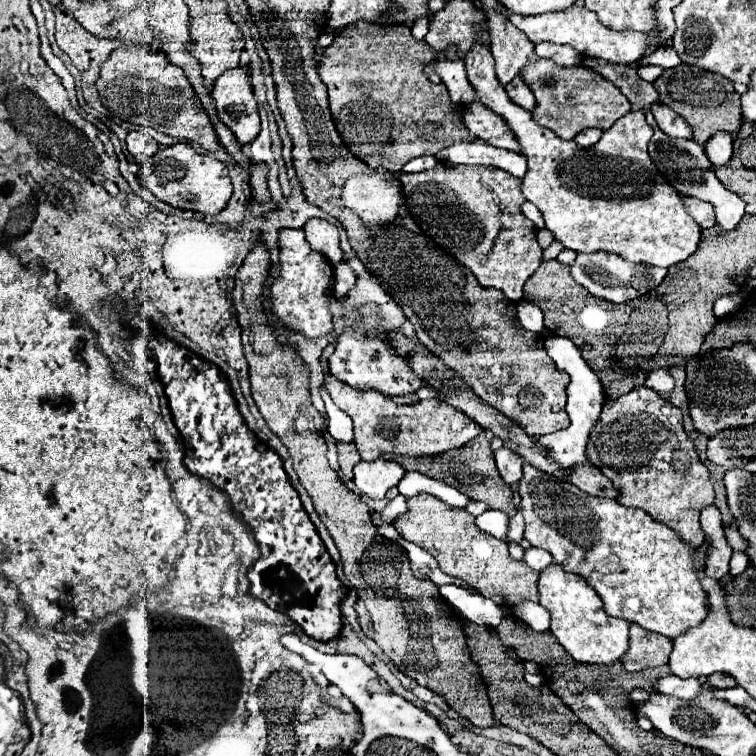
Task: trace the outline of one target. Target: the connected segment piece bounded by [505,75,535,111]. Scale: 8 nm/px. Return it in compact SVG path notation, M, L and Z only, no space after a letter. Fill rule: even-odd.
M521 75L513 77L513 81L509 83L509 87L505 87L507 95L511 97L513 103L517 103L519 107L527 109L527 111L533 111L533 105L535 105L535 97L533 97L533 91L529 89L529 85L523 81Z

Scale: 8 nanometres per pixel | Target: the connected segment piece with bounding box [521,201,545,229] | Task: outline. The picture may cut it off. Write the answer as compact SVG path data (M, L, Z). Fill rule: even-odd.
M525 201L521 206L521 211L527 219L533 221L533 225L535 225L537 229L543 229L543 227L545 227L545 225L543 225L543 219L541 219L541 213L537 211L537 207L535 207L531 202Z

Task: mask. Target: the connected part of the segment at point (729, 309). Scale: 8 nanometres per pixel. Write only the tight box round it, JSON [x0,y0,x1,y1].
[713,293,742,319]

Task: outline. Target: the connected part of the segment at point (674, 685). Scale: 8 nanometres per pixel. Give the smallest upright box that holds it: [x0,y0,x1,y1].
[655,675,701,699]

